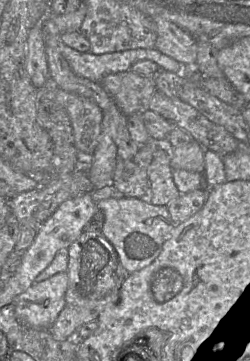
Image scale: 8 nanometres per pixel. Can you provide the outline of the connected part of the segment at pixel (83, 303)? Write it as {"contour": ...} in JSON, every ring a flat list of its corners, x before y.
{"contour":[[84,230,69,245,67,274,65,306,50,328,58,341,78,338,77,332,82,325,97,320,107,306,117,303,120,288,129,275,111,242,98,230]]}

